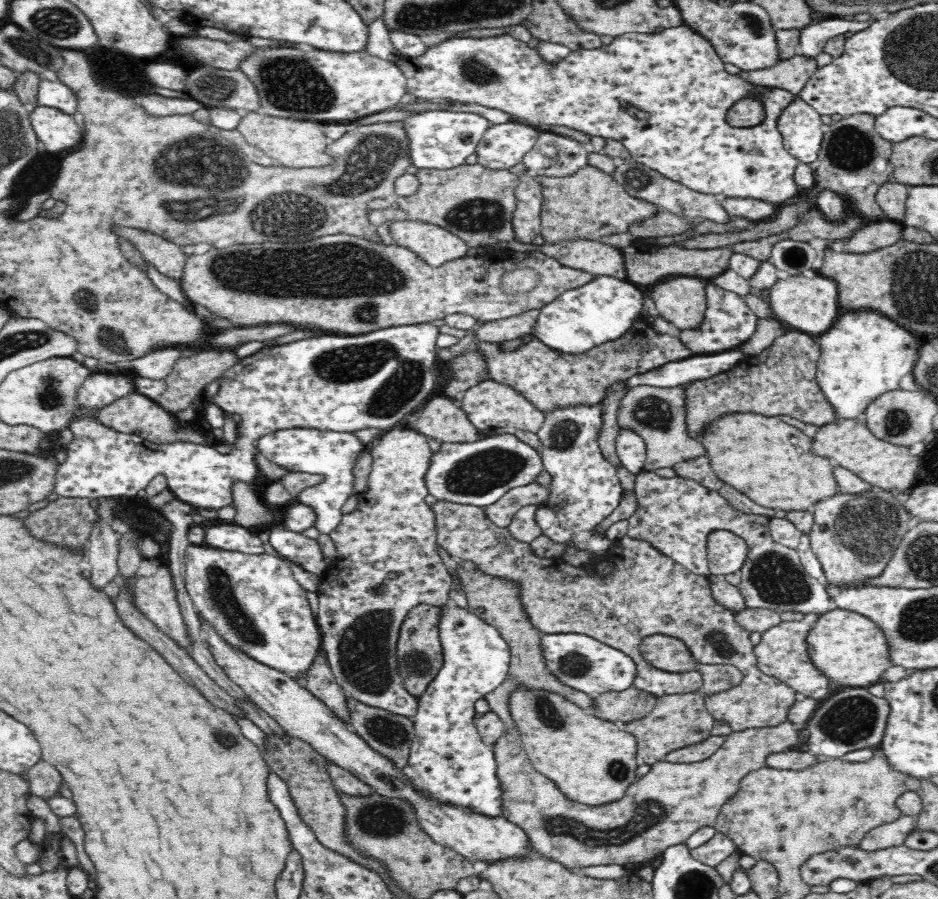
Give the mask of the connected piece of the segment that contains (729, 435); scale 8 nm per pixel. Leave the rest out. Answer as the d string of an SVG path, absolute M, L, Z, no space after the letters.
M734 412L713 420L699 438L710 466L722 482L774 510L812 511L813 504L840 493L830 459L812 452L812 438L779 417Z

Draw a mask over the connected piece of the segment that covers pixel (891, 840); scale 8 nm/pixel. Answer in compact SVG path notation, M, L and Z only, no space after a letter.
M900 815L894 822L883 824L868 831L859 842L862 850L872 852L904 845L908 832L915 828L916 818L908 815Z

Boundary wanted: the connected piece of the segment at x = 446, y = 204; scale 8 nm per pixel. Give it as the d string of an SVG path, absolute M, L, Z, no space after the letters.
M462 164L447 170L419 169L415 176L419 186L412 196L394 196L393 203L415 221L436 224L459 236L469 247L493 248L494 244L515 240L512 216L516 209L515 190L523 182L517 174L508 170L491 170L482 164Z

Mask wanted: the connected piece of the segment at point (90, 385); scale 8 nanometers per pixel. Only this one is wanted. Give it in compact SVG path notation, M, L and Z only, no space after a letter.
M94 373L84 380L76 396L80 410L101 409L124 395L134 393L133 375Z

